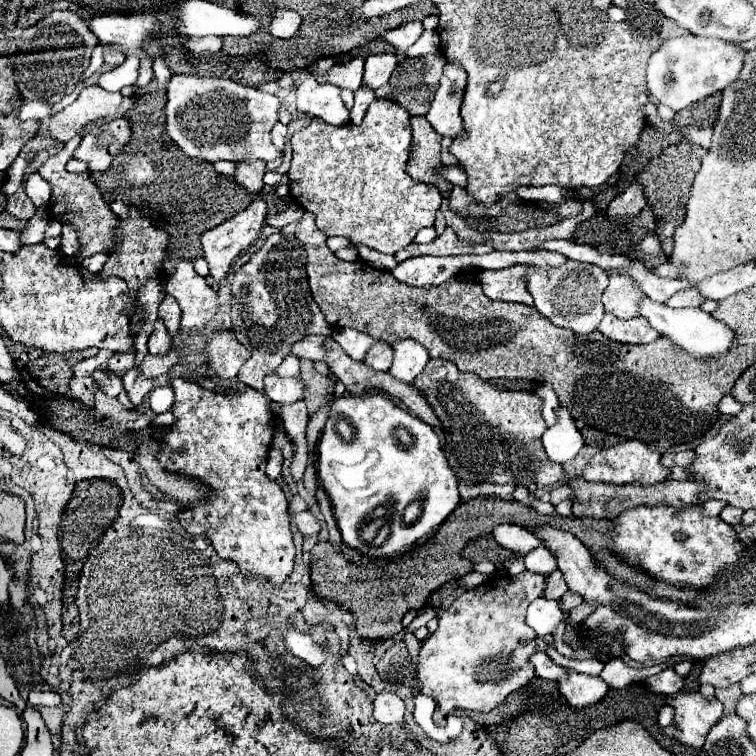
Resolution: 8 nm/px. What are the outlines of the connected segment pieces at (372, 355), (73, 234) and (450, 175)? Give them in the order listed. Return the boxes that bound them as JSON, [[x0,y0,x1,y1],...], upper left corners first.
[[364,341,392,371],[60,223,80,255],[440,165,467,187]]

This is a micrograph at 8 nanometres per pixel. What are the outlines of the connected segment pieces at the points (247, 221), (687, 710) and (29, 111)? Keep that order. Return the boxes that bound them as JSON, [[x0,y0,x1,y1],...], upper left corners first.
[[200,199,268,287],[668,693,724,747],[22,101,52,119]]

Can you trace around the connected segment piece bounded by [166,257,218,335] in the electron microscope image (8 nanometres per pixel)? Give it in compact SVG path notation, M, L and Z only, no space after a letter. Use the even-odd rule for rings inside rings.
M180 259L176 263L174 275L166 281L166 293L176 297L182 307L182 331L184 333L196 333L202 329L216 313L216 291L206 285L204 277L200 277L192 261Z

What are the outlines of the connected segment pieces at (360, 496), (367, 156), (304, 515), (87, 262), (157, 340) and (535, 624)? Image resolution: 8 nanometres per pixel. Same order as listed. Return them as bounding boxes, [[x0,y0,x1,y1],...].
[[318,391,460,557],[288,97,442,255],[294,509,320,537],[82,253,108,273],[148,319,172,355],[526,597,566,637]]

